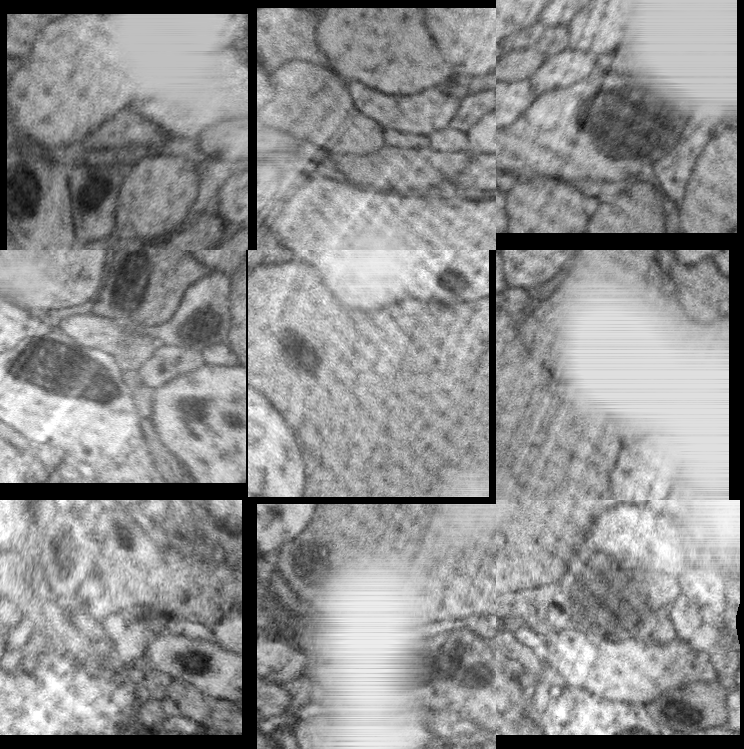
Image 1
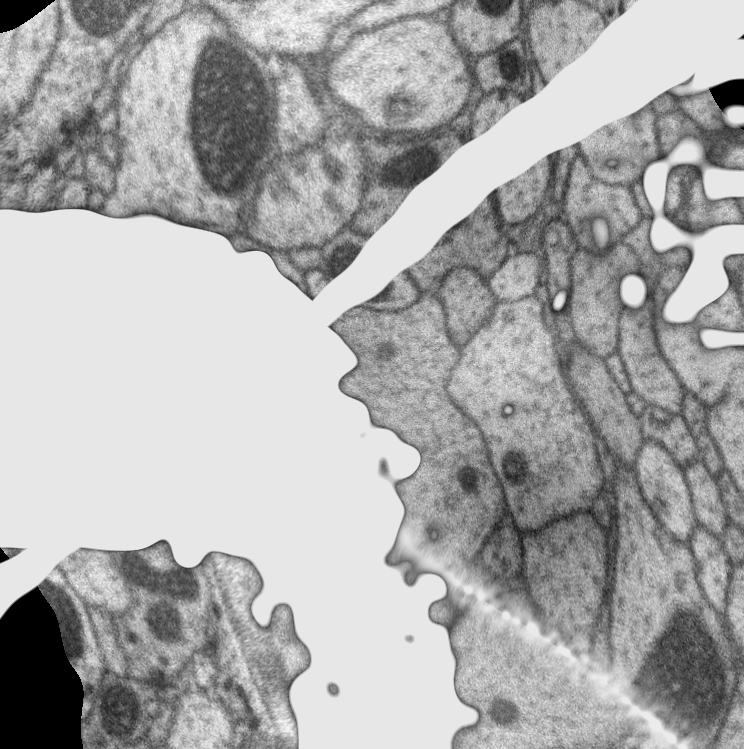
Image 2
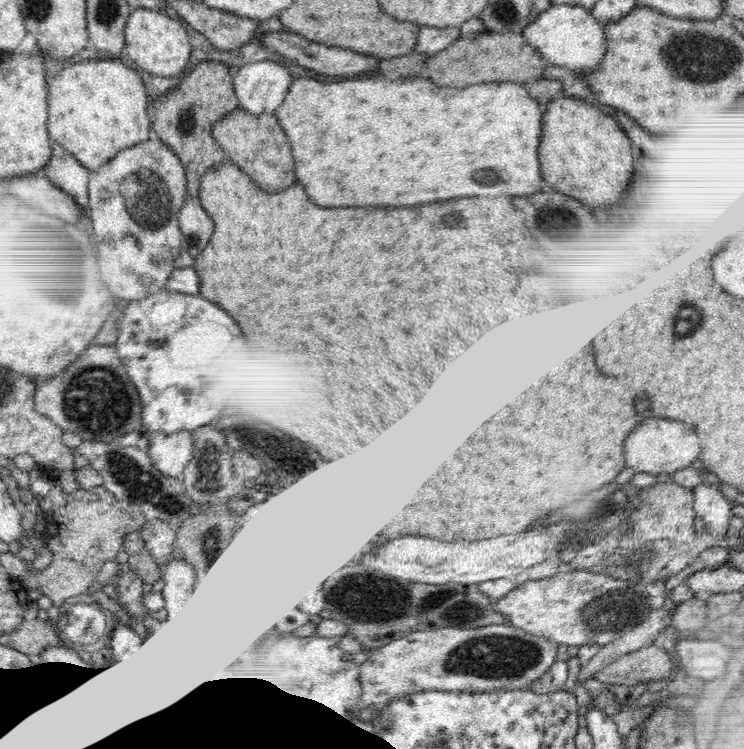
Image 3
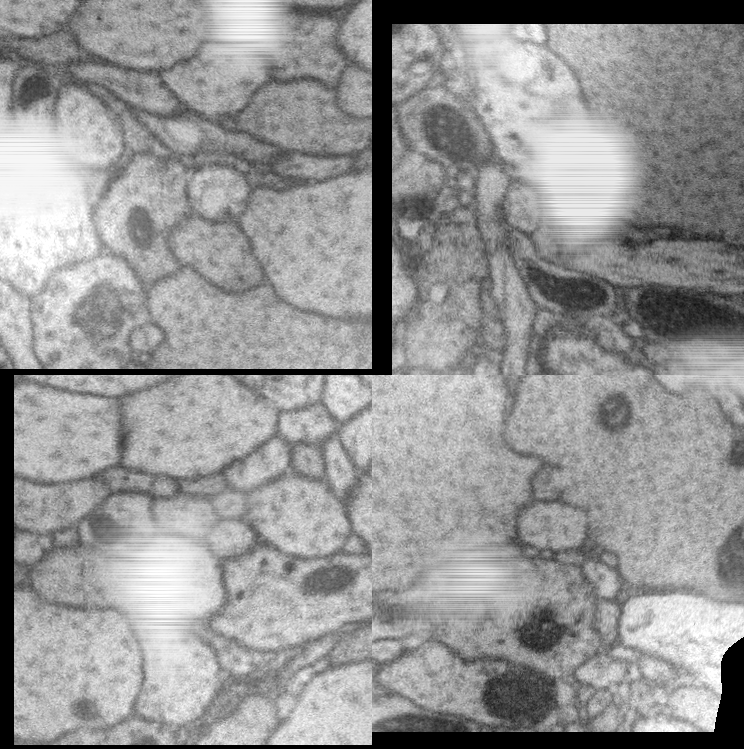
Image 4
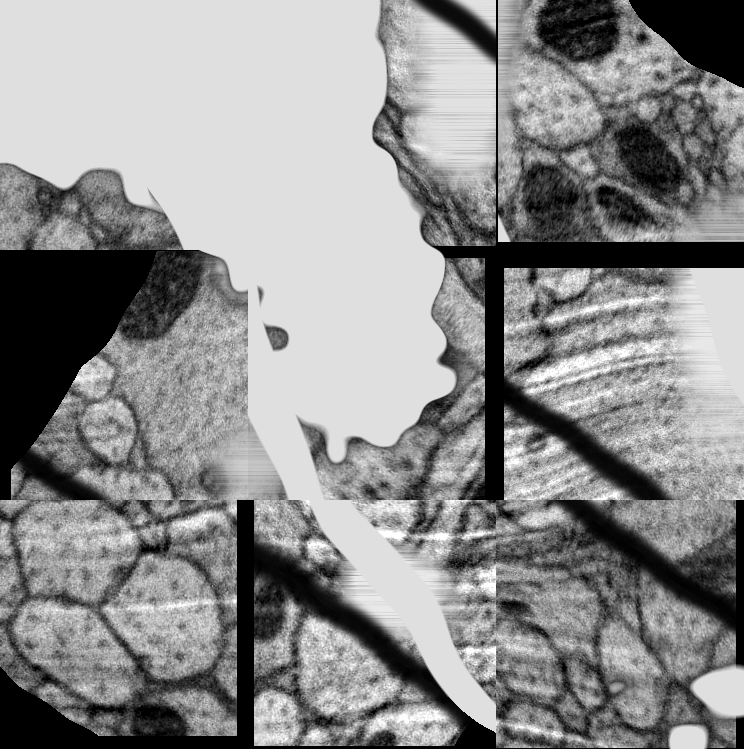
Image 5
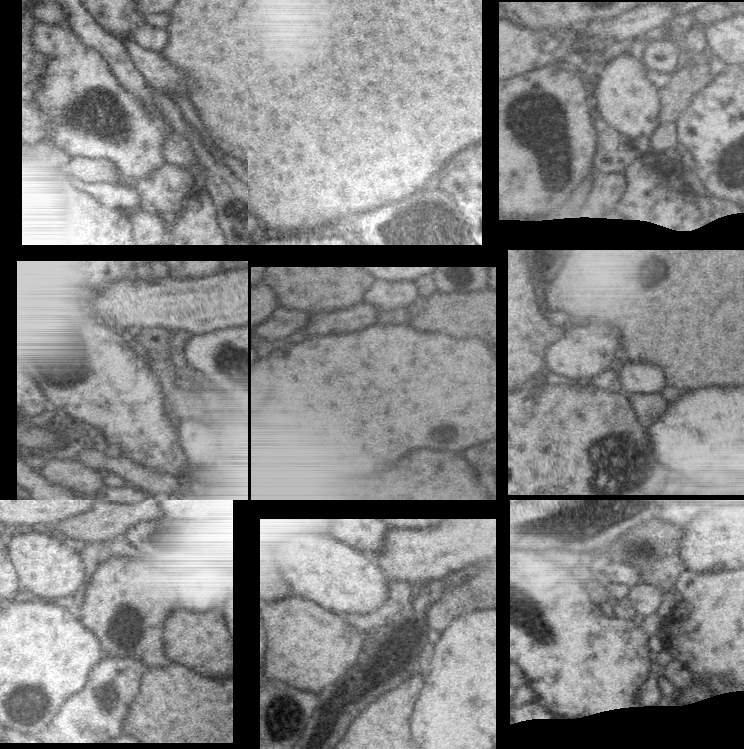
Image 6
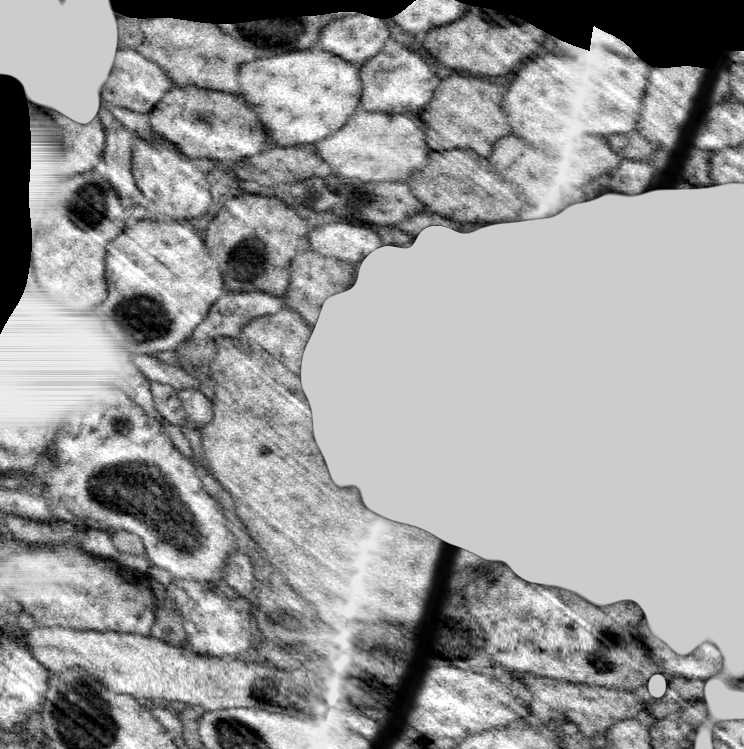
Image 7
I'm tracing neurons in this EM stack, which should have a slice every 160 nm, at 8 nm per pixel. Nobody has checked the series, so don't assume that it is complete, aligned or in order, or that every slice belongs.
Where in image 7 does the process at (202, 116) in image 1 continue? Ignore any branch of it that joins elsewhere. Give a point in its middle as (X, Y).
(373, 148)

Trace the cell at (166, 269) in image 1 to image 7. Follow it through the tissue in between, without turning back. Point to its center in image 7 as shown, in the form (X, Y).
(254, 238)

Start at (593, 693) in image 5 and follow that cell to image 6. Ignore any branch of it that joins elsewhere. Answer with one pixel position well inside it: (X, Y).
(362, 530)

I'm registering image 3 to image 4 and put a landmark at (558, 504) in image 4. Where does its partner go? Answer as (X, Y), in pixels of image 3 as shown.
(646, 421)

